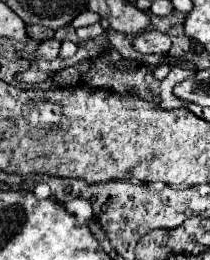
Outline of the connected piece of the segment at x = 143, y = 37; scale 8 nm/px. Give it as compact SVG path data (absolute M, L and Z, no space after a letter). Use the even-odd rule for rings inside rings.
M151 29L151 31L137 35L133 39L133 47L135 47L135 51L139 51L143 55L147 55L147 53L161 55L161 53L167 53L171 49L171 39L169 39L169 35Z

